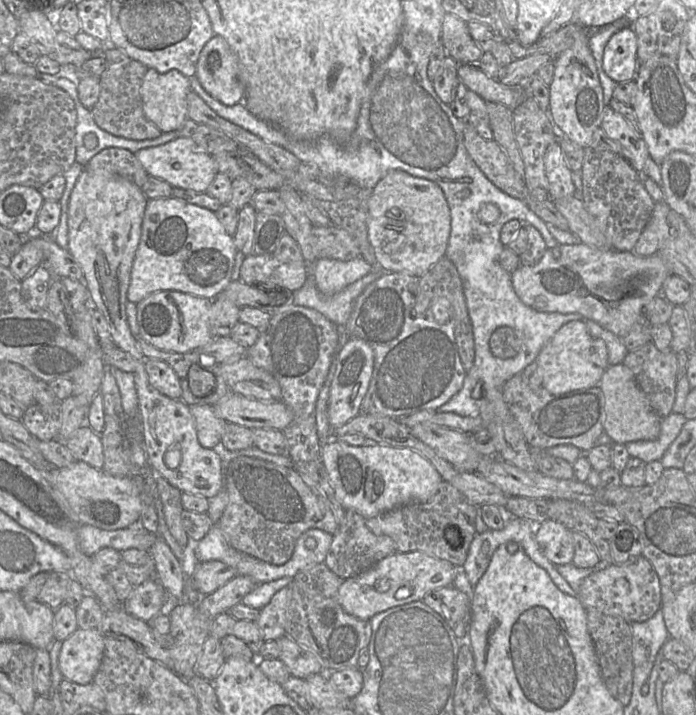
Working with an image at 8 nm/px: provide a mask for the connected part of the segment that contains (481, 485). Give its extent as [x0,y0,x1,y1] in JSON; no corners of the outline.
[449,472,509,505]

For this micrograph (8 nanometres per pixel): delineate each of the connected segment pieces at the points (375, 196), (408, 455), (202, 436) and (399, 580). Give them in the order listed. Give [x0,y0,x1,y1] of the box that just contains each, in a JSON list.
[[368,170,450,276],[319,438,447,518],[189,404,226,448],[337,551,459,621]]

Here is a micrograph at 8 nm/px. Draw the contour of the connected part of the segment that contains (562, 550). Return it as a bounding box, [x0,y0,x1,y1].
[535,519,574,565]

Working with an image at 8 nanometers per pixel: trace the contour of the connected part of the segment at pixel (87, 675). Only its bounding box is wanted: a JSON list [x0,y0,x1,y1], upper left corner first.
[58,629,105,685]

